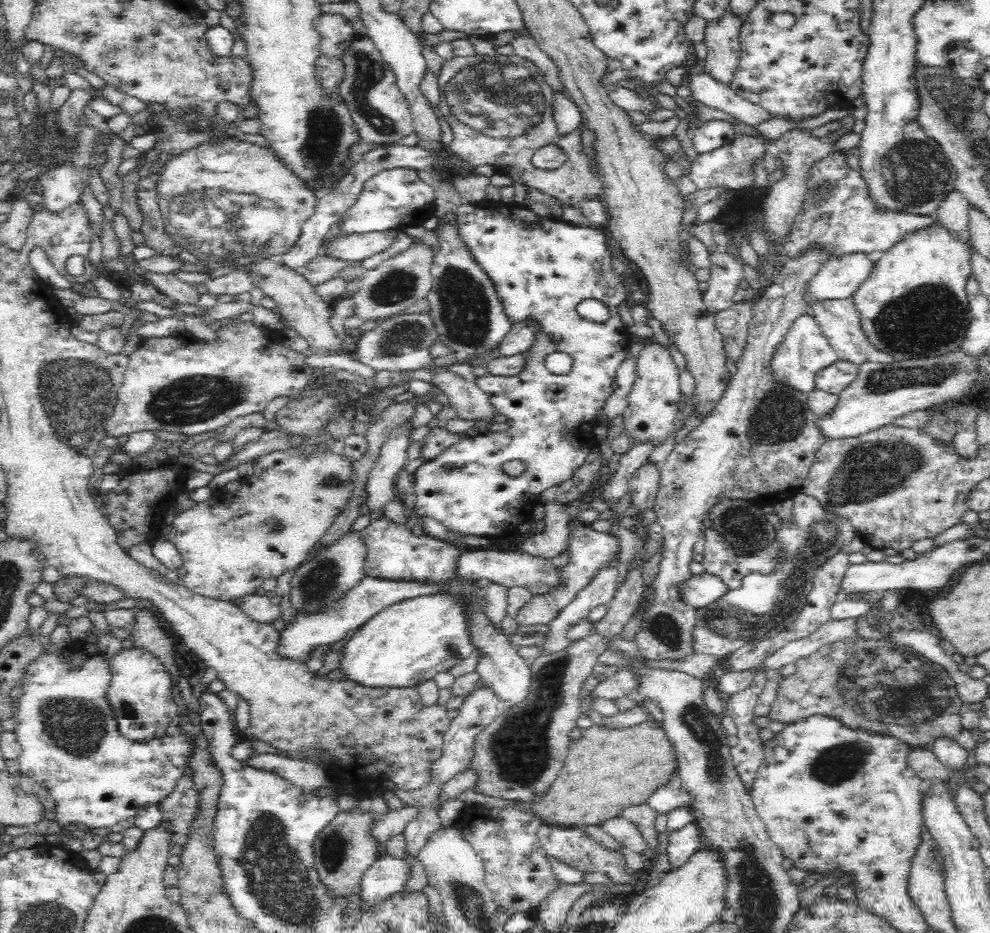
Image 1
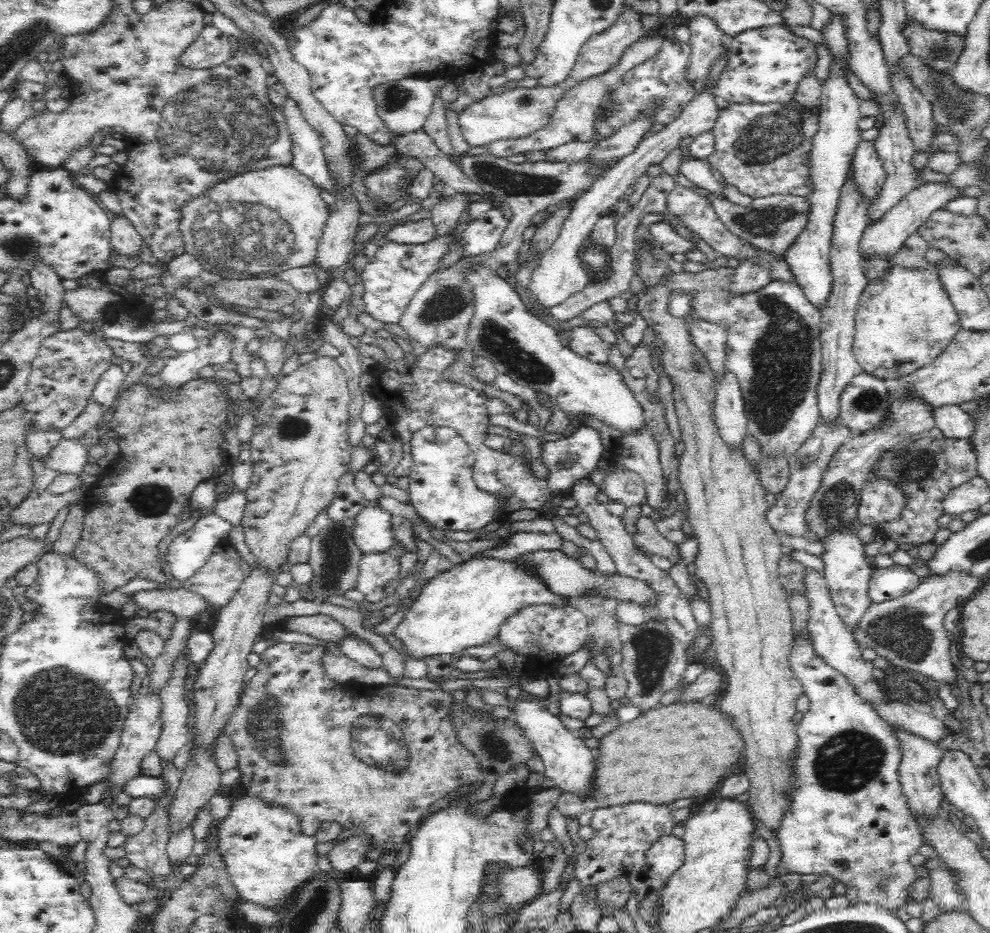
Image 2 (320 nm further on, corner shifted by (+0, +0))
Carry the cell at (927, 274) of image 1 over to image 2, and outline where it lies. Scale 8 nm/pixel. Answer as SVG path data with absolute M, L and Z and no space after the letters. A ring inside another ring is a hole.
M892 264L879 277L870 279L861 294L855 316L854 356L866 373L884 380L895 379L931 363L944 352L960 329L959 314L937 271Z

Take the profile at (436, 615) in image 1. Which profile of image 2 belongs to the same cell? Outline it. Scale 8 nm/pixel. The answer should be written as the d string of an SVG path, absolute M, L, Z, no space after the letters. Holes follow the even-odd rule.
M475 555L460 564L452 565L450 569L430 580L422 588L418 598L414 598L414 602L408 605L408 610L404 612L400 624L392 630L391 635L402 646L404 661L408 658L426 661L432 656L442 656L442 654L458 657L466 648L484 646L491 642L494 644L494 640L499 638L501 626L510 616L528 606L549 603L564 606L564 604L570 605L572 601L554 597L539 580L536 580L529 572L525 572L521 566L515 566L513 561L499 562L493 558L485 558L485 555Z

